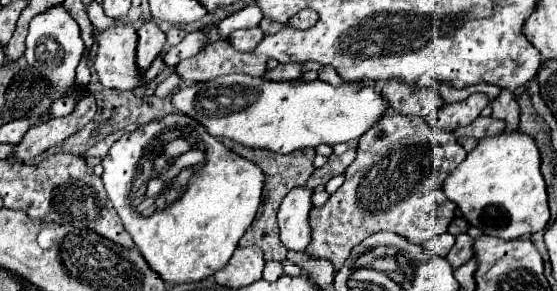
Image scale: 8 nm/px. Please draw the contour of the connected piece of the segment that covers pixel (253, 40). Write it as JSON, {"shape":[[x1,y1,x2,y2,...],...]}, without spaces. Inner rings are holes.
{"shape":[[260,27,254,29,238,29,234,31,228,41,238,49,238,51,252,51,260,41,262,41,264,33,260,31]]}

